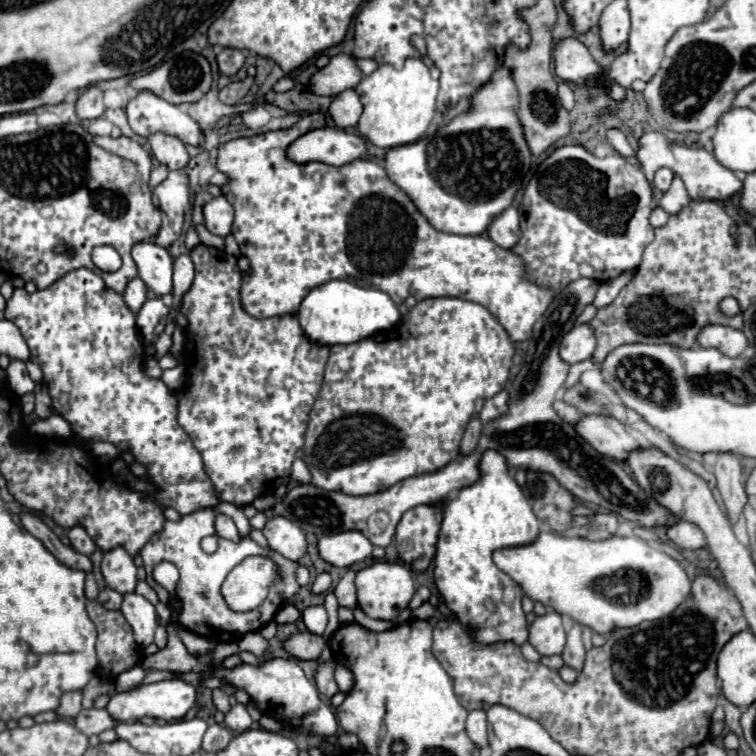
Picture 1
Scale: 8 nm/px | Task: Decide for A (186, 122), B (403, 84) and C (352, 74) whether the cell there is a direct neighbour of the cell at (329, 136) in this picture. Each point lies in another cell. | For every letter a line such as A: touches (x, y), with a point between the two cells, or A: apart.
A: apart
B: touches (362, 136)
C: apart

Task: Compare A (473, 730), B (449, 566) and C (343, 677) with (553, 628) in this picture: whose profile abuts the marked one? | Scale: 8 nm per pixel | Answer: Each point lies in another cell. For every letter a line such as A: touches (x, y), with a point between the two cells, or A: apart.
A: apart
B: touches (528, 634)
C: apart

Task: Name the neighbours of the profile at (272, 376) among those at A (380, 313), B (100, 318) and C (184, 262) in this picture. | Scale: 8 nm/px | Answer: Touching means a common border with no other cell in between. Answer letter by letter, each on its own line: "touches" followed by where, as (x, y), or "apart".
A: touches (308, 336)
B: touches (196, 449)
C: touches (192, 280)

